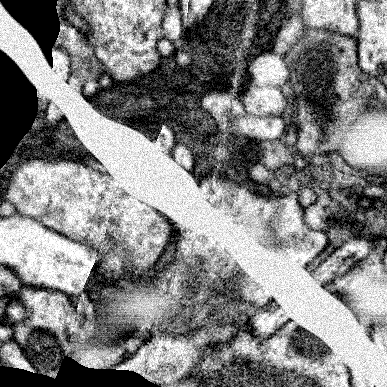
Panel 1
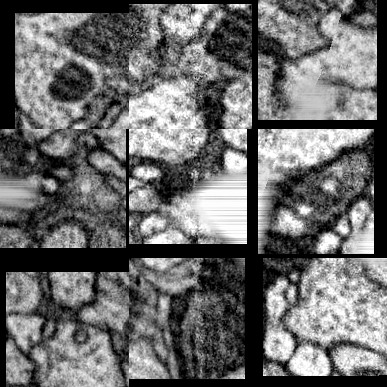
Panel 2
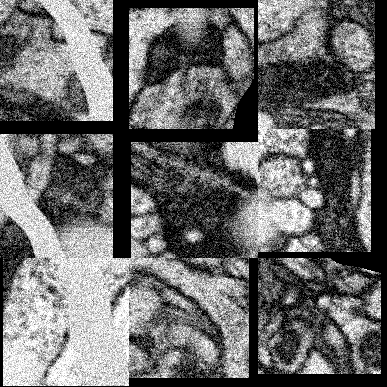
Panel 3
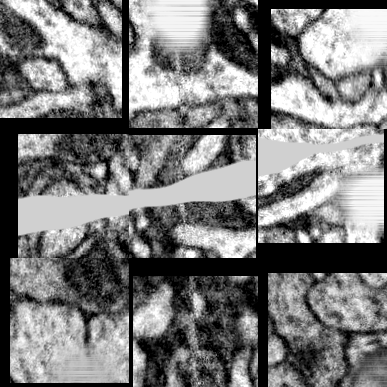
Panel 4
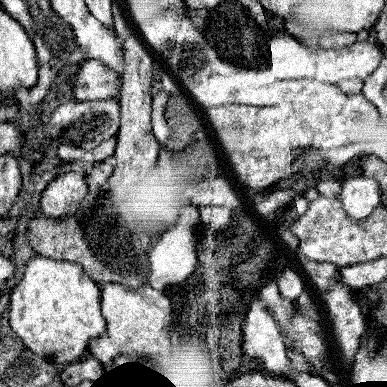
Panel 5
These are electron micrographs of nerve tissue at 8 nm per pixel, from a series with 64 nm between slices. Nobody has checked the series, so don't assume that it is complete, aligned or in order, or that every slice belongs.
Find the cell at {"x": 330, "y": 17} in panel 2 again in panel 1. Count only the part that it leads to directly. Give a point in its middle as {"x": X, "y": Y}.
{"x": 15, "y": 312}

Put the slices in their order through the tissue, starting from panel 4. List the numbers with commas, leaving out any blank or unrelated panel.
4, 5, 3, 1, 2

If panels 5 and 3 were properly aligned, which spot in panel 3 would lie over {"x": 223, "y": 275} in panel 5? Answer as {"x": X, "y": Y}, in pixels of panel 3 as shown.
{"x": 199, "y": 187}

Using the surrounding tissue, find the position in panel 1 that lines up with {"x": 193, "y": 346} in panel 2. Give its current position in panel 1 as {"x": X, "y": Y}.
{"x": 260, "y": 2}

